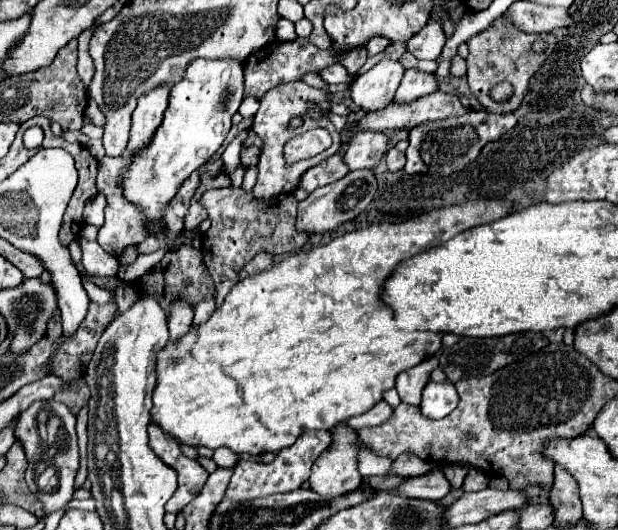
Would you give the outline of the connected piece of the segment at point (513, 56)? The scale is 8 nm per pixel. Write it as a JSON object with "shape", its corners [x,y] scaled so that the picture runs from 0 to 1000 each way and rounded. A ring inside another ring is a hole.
{"shape":[[[806,32],[790,55],[777,58],[773,66],[761,70],[754,79],[759,94],[757,108],[752,111],[756,121],[756,149],[764,179],[777,191],[777,198],[790,209],[790,213],[828,213],[841,202],[854,164],[858,164],[858,149],[864,145],[864,138],[883,119],[883,111],[890,108],[890,96],[883,92],[883,100],[867,104],[861,100],[861,81],[871,74],[874,66],[867,62],[848,62],[838,58],[832,47],[825,47],[825,40],[812,32]],[[809,153],[825,153],[832,160],[832,179],[822,194],[799,194],[793,191],[790,175],[793,168],[809,157]]]}

